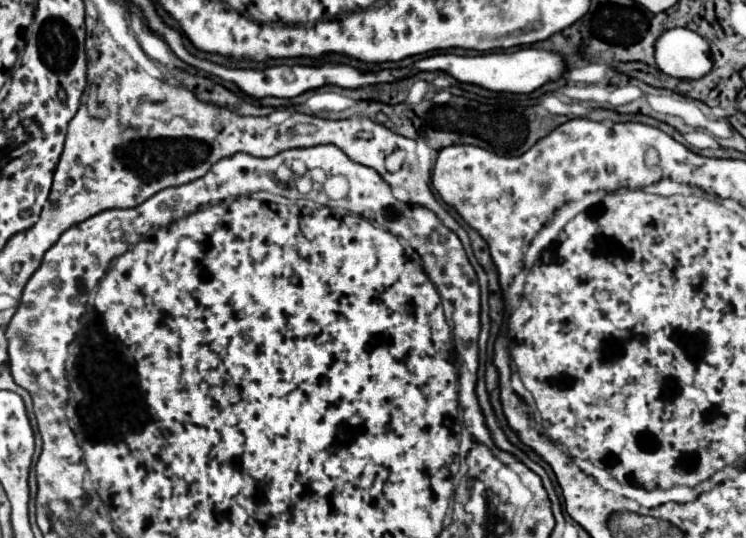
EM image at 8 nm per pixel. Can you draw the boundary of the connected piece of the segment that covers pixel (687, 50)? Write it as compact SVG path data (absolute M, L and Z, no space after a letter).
M669 29L655 43L657 67L675 79L701 79L713 63L709 43L691 29Z

